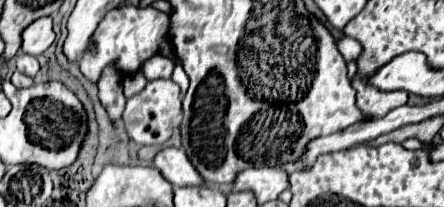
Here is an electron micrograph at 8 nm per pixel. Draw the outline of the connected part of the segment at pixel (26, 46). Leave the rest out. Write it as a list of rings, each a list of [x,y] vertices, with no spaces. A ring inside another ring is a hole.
[[[51,17],[35,19],[23,31],[23,51],[29,55],[41,55],[55,41],[55,33],[51,29]]]

